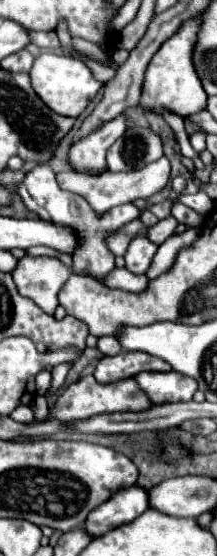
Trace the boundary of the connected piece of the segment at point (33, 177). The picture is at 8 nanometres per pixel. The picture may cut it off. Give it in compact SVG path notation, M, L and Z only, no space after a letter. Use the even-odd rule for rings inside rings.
M47 164L35 166L25 176L25 180L17 186L17 192L23 198L25 206L31 212L35 212L39 218L53 220L53 222L65 224L65 226L75 226L75 230L81 232L81 250L77 250L77 254L73 256L73 274L79 274L79 276L89 274L97 280L103 280L105 276L109 276L115 270L115 256L105 246L107 234L121 228L123 222L131 222L131 220L139 218L139 214L141 214L141 210L133 202L121 204L121 206L111 208L109 212L103 212L103 214L95 212L89 206L89 202L85 198L81 198L79 194L69 192L69 190L61 190L59 184L55 182L55 172Z

